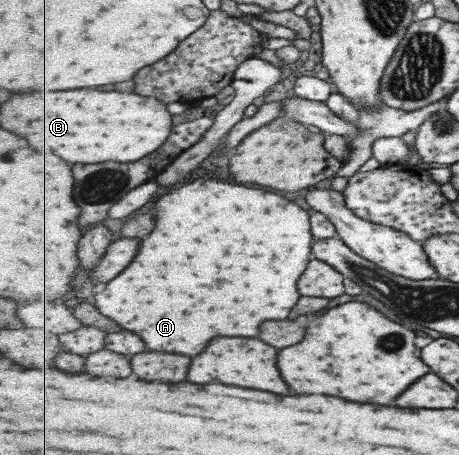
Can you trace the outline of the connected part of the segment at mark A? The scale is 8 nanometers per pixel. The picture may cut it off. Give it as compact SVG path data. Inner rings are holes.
M198 178L192 184L186 184L182 188L172 188L164 192L159 192L154 198L154 206L150 211L158 216L158 226L156 232L152 232L144 242L142 242L142 252L138 254L138 260L134 260L134 264L130 264L130 268L126 268L126 272L122 272L120 278L114 278L110 284L106 284L106 290L95 295L96 305L99 311L116 320L118 324L126 326L126 330L136 332L138 336L142 336L144 342L148 342L150 350L160 350L160 352L178 352L178 354L186 354L186 356L198 356L202 354L210 340L218 338L218 336L242 336L242 338L258 338L260 336L260 326L262 322L268 320L286 320L292 312L292 308L300 302L300 292L296 288L298 280L304 274L309 262L312 260L310 256L313 253L313 244L316 241L311 228L311 210L304 210L298 204L287 200L272 192L260 190L256 188L246 188L246 186L234 186L234 184L226 184L214 178Z

